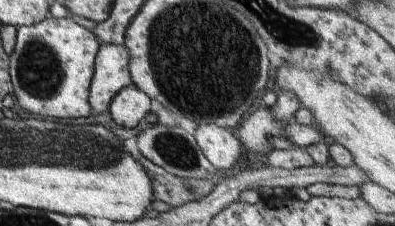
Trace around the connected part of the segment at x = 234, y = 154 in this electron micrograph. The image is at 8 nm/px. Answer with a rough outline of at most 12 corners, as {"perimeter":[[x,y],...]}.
{"perimeter":[[202,123],[193,135],[221,172],[245,157],[231,129]]}

